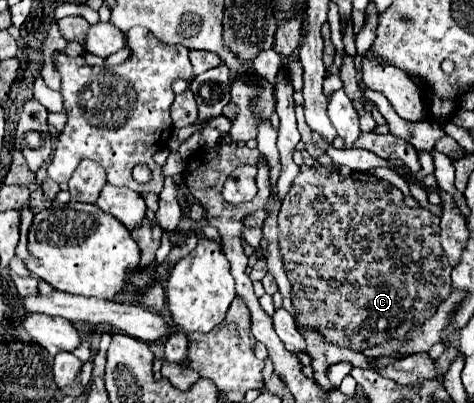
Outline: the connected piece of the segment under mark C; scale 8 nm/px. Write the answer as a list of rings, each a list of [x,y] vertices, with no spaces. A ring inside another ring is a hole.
[[[312,166],[308,170],[302,170],[294,178],[294,182],[292,182],[284,202],[282,202],[282,210],[278,214],[278,226],[280,226],[280,248],[282,248],[284,266],[286,266],[288,278],[290,278],[292,288],[294,288],[292,300],[294,300],[294,306],[302,314],[300,322],[306,324],[306,326],[318,328],[322,332],[322,336],[326,338],[326,342],[334,342],[336,346],[342,346],[342,348],[348,348],[348,350],[354,350],[354,352],[362,352],[362,350],[372,348],[372,346],[376,346],[376,344],[380,344],[388,338],[404,338],[408,330],[422,326],[428,318],[432,318],[436,314],[436,308],[452,292],[452,282],[450,282],[452,266],[450,266],[450,262],[446,262],[446,254],[444,254],[442,244],[440,244],[440,218],[434,216],[426,208],[408,208],[404,204],[402,190],[392,186],[386,180],[380,180],[376,184],[364,182],[364,180],[358,182],[356,178],[340,176],[334,166],[330,166],[330,168]]]

